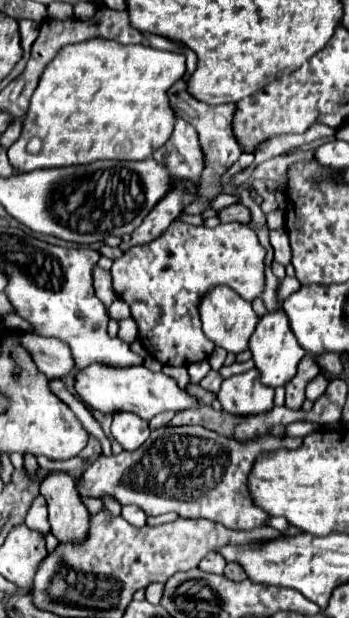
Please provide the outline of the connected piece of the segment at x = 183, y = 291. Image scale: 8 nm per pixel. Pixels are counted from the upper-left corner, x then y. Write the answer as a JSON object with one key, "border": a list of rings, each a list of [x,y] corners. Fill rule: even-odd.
{"border":[[[174,221],[164,235],[146,245],[136,245],[124,249],[122,257],[114,259],[112,265],[112,287],[114,293],[126,301],[132,309],[132,319],[138,325],[138,339],[146,351],[156,357],[162,365],[180,365],[188,367],[190,363],[204,361],[214,351],[214,343],[202,333],[198,305],[204,295],[216,285],[228,285],[242,299],[254,301],[262,295],[264,289],[264,247],[258,243],[258,237],[250,225],[244,223],[220,223],[214,229],[194,227],[184,221]]]}

